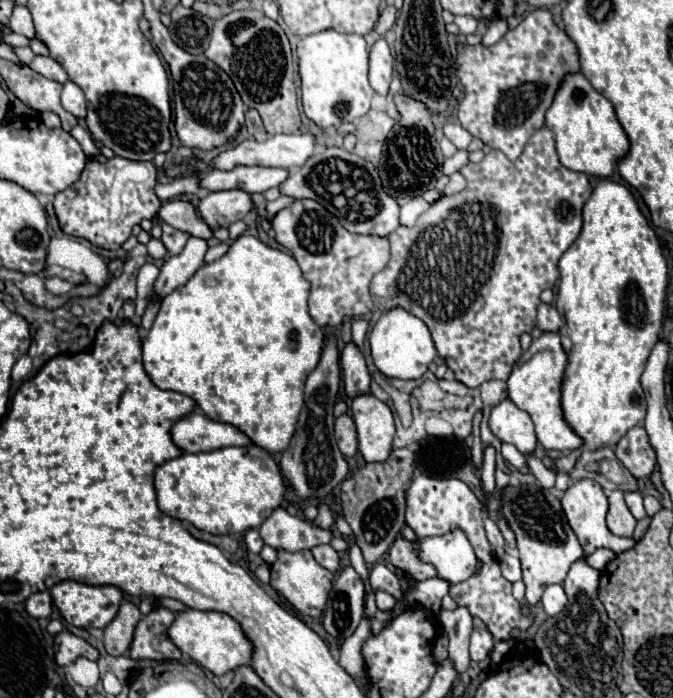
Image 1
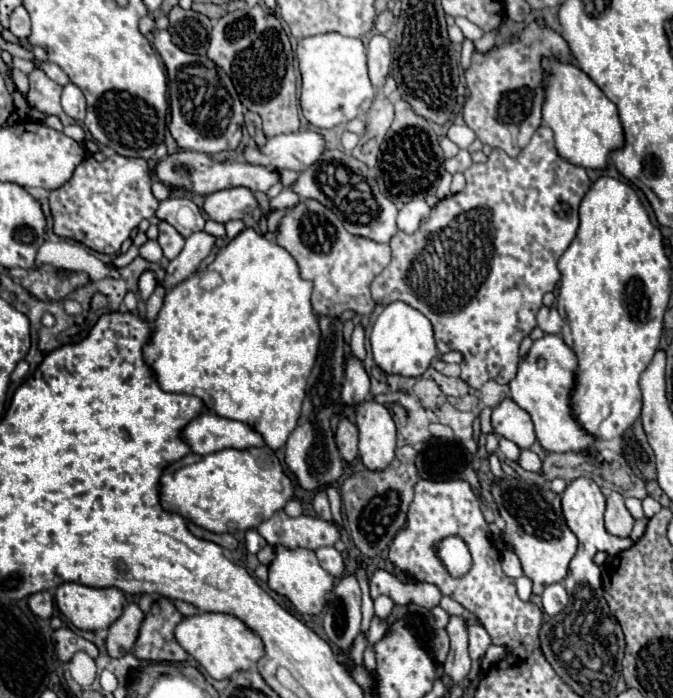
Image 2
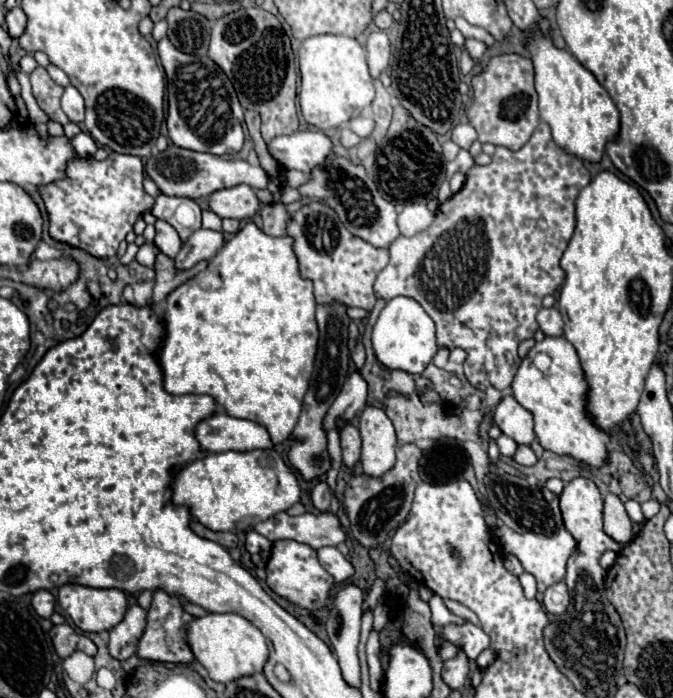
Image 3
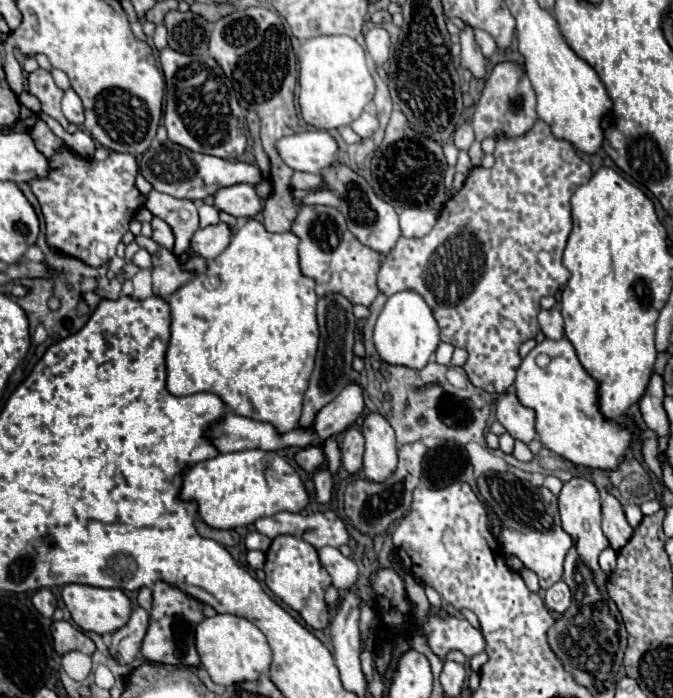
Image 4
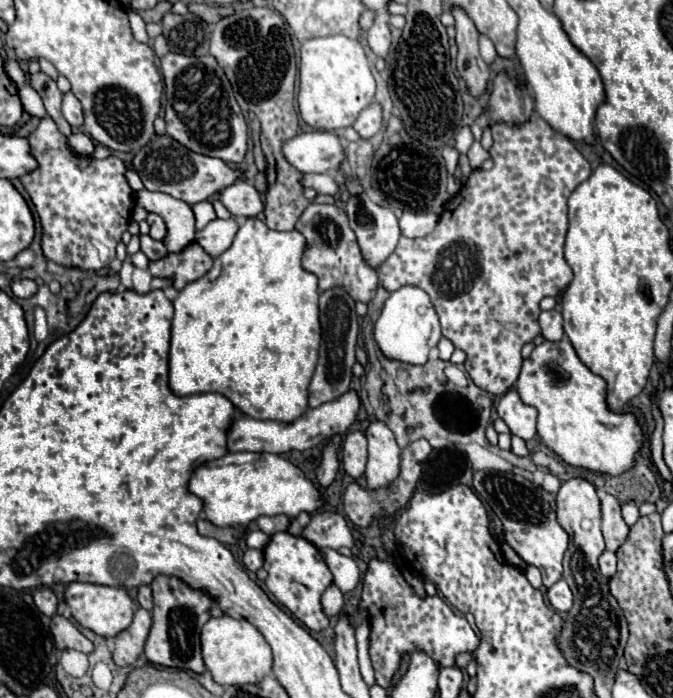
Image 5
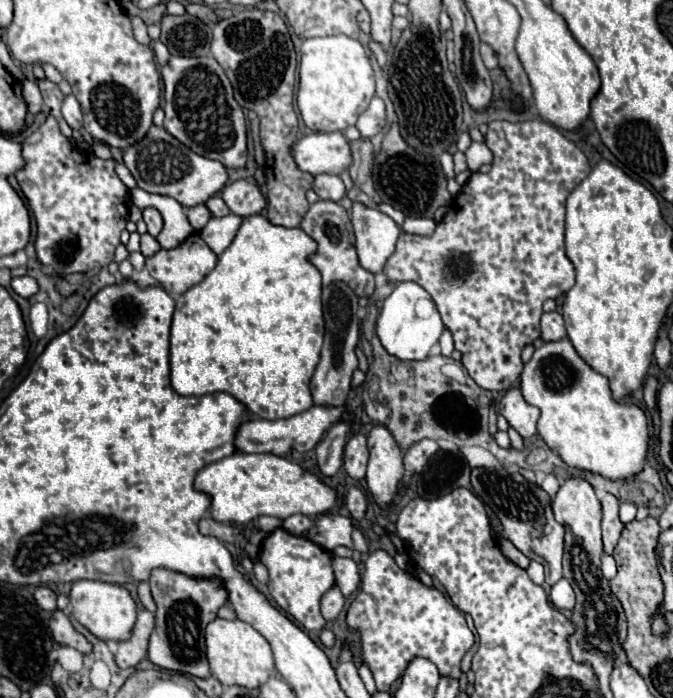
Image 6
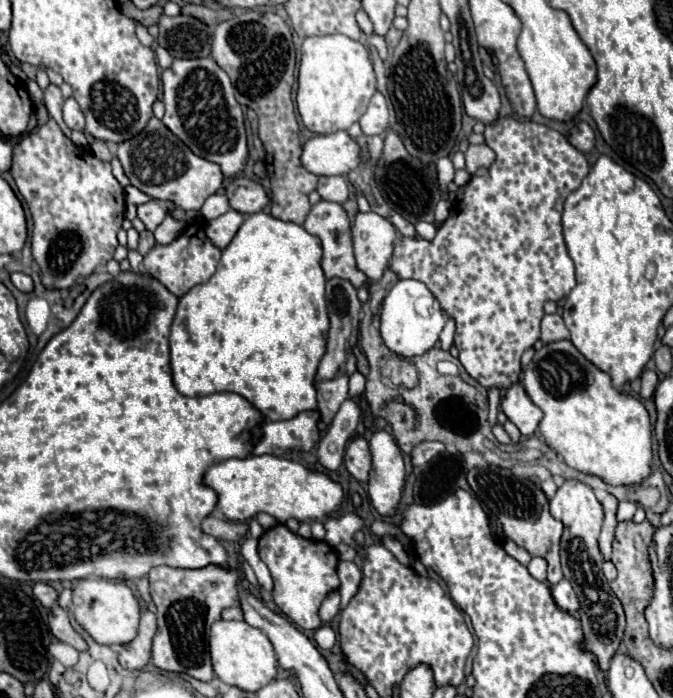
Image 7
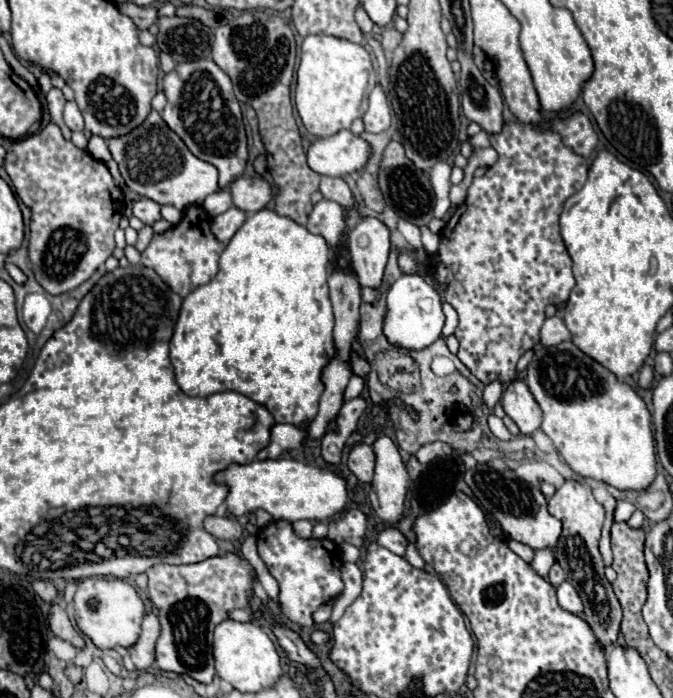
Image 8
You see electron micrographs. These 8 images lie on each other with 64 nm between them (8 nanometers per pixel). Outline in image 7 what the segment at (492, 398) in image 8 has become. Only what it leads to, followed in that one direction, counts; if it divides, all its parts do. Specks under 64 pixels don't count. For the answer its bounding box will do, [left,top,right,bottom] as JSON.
[488,390,500,426]

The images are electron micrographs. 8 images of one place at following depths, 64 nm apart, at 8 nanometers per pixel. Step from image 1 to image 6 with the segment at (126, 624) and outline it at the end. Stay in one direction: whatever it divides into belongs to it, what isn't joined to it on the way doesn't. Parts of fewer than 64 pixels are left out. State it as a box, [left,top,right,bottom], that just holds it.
[114,610,154,670]

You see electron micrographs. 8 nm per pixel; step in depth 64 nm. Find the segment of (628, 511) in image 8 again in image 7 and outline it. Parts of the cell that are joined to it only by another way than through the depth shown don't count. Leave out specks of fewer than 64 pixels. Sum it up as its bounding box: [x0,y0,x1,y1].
[618,502,636,522]

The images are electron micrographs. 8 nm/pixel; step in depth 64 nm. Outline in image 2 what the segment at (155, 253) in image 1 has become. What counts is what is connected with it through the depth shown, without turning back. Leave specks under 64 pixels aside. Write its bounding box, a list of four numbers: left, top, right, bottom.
[140,240,164,262]

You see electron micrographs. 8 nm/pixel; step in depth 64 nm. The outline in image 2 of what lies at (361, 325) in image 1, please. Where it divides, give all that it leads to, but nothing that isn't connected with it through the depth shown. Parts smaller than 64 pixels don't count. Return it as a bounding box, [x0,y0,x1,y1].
[350,324,366,360]

